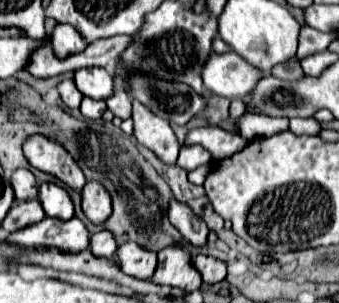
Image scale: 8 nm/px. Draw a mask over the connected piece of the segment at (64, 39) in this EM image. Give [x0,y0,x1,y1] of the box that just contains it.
[53,24,85,58]

